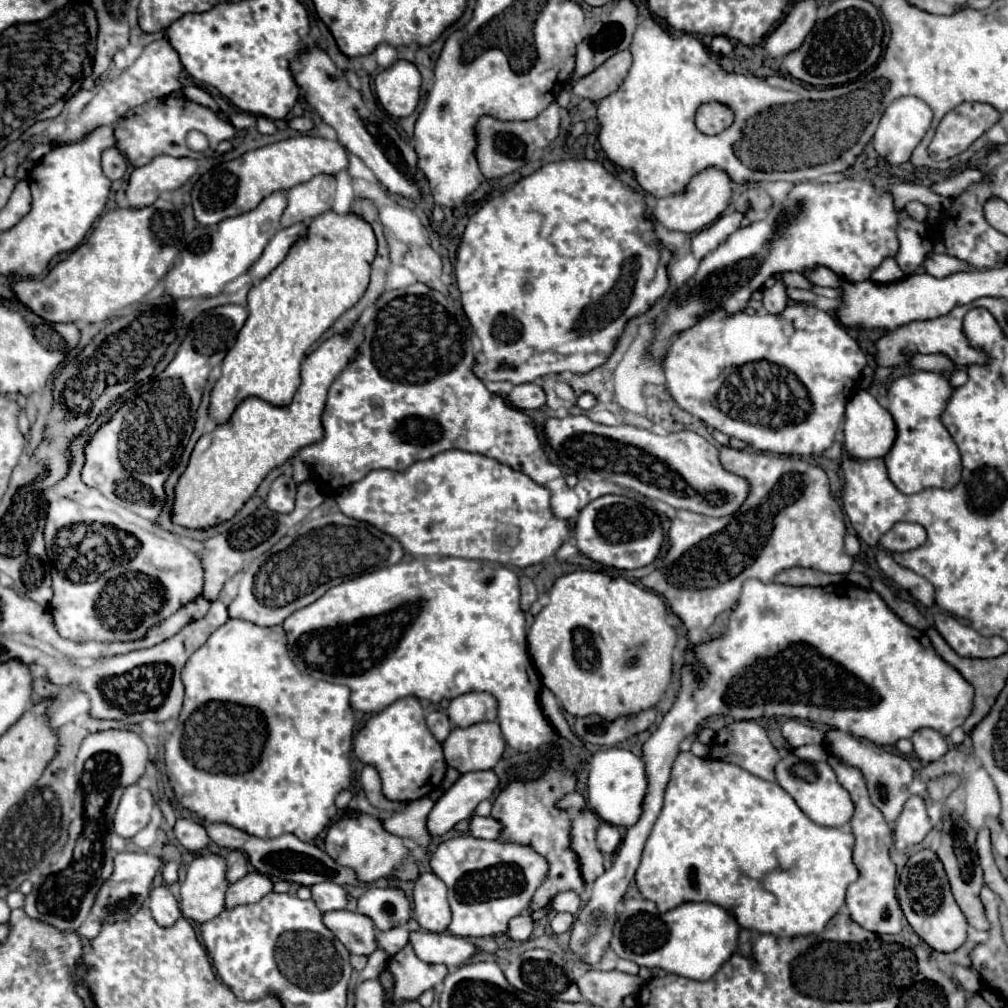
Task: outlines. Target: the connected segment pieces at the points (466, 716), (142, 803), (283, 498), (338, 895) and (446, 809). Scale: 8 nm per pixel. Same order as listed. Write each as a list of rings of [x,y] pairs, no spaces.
[[[471,691],[459,695],[451,701],[447,717],[455,727],[469,727],[471,723],[495,721],[497,719],[497,699],[491,693]]]
[[[139,785],[127,787],[113,819],[115,833],[121,837],[133,837],[135,833],[139,833],[149,823],[153,805],[155,799],[151,791],[141,789]]]
[[[281,475],[271,483],[269,495],[267,495],[267,507],[275,513],[291,513],[295,507],[295,493],[297,483],[291,475]]]
[[[317,883],[315,887],[311,887],[311,893],[313,901],[323,913],[347,907],[347,891],[337,883]]]
[[[473,771],[473,773],[465,773],[459,777],[459,781],[447,789],[443,793],[443,797],[435,803],[429,819],[427,819],[427,829],[431,835],[443,835],[447,833],[449,829],[453,829],[459,821],[467,819],[473,815],[475,807],[483,801],[483,799],[489,799],[495,791],[499,789],[499,777],[493,773],[493,771]]]

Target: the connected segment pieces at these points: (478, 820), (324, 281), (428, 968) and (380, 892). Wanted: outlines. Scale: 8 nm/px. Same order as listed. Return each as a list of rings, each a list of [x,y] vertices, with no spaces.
[[[473,817],[471,821],[471,835],[481,839],[499,839],[503,825],[493,817]]]
[[[325,211],[323,215],[317,215],[307,225],[307,235],[293,243],[283,263],[279,263],[265,279],[261,279],[257,285],[249,291],[249,319],[245,321],[243,329],[237,335],[235,345],[227,353],[227,357],[221,363],[223,375],[215,383],[211,393],[211,405],[209,415],[215,423],[225,423],[235,407],[249,395],[261,397],[273,405],[287,405],[291,403],[299,383],[301,383],[301,361],[307,355],[309,347],[337,321],[339,315],[343,315],[349,307],[353,307],[361,295],[365,293],[369,285],[369,273],[371,263],[377,253],[377,239],[371,229],[371,225],[355,215],[355,213],[335,213]]]
[[[407,945],[397,955],[393,955],[389,959],[387,967],[395,975],[395,989],[393,989],[393,1001],[395,1003],[417,999],[423,991],[433,989],[447,975],[445,965],[423,963],[413,953],[411,945]]]
[[[369,887],[357,901],[357,913],[371,917],[379,931],[389,931],[411,919],[405,893],[391,887]]]

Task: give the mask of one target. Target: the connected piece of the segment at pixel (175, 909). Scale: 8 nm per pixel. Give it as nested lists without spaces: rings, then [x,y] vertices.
[[[155,887],[151,891],[149,897],[149,909],[153,913],[153,919],[161,925],[161,927],[171,927],[175,925],[175,921],[181,917],[179,905],[175,901],[175,897],[171,895],[169,887]]]

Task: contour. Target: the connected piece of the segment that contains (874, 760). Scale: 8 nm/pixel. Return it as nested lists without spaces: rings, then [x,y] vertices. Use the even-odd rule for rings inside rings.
[[[831,729],[827,731],[827,743],[825,743],[827,751],[841,757],[845,763],[849,763],[851,767],[857,767],[863,771],[865,775],[865,781],[867,781],[867,787],[869,787],[869,793],[871,793],[871,801],[873,805],[885,815],[885,819],[889,823],[893,823],[905,801],[909,799],[909,785],[913,781],[913,769],[909,765],[909,761],[901,755],[895,755],[895,753],[889,753],[887,749],[875,745],[875,743],[865,743],[865,741],[859,741],[855,739],[853,735],[849,733],[843,733],[839,729]]]

